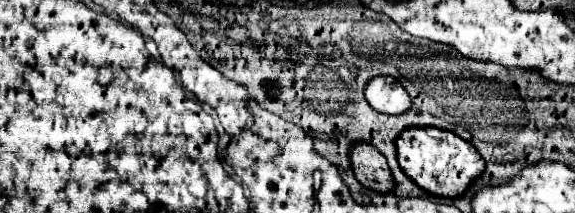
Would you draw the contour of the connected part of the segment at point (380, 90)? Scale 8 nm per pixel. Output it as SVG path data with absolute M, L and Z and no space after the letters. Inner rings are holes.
M378 75L370 79L364 89L364 95L370 107L380 113L398 115L410 109L410 95L400 85L400 81L390 75Z

